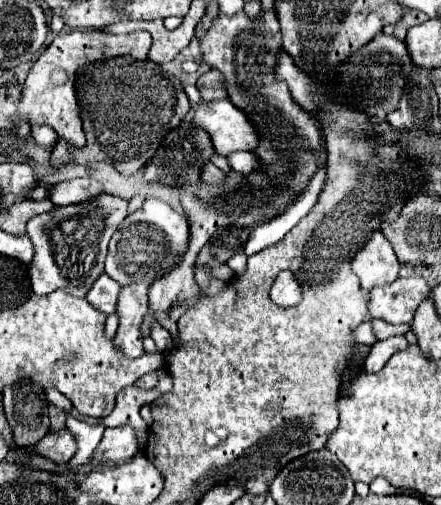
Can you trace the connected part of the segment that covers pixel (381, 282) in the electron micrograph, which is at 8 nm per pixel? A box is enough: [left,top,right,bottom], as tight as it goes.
[351,232,399,290]

